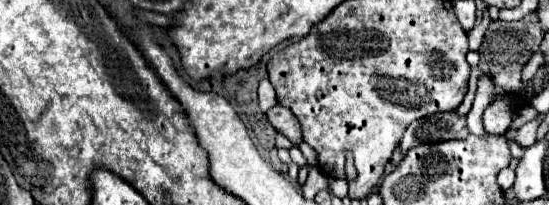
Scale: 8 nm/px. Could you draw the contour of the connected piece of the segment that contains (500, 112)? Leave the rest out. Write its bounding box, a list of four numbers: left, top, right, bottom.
[483,96,515,136]

